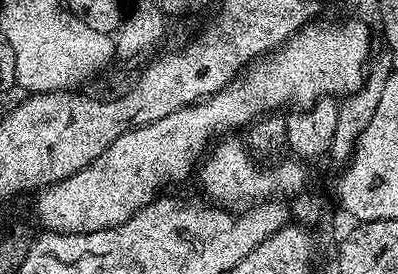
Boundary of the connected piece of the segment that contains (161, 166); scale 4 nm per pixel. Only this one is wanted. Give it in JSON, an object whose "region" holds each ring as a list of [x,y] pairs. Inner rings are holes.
{"region":[[[346,19],[343,23],[322,22],[306,24],[281,47],[269,52],[265,57],[255,59],[215,95],[201,99],[199,103],[192,103],[189,107],[180,107],[148,125],[140,125],[126,131],[120,137],[116,137],[116,141],[112,141],[112,145],[108,145],[108,149],[104,149],[104,153],[100,153],[100,157],[96,157],[96,161],[92,161],[88,167],[80,169],[64,181],[41,188],[36,195],[38,200],[34,203],[34,211],[38,214],[39,221],[46,226],[43,228],[47,232],[58,231],[62,235],[96,233],[100,229],[112,229],[154,202],[161,192],[158,191],[161,187],[166,187],[169,183],[178,183],[181,179],[188,178],[193,171],[195,174],[200,160],[207,154],[211,144],[219,137],[233,132],[230,131],[233,127],[245,128],[255,119],[279,109],[289,108],[291,105],[309,105],[318,99],[345,97],[360,90],[372,59],[369,29],[358,19]]]}

